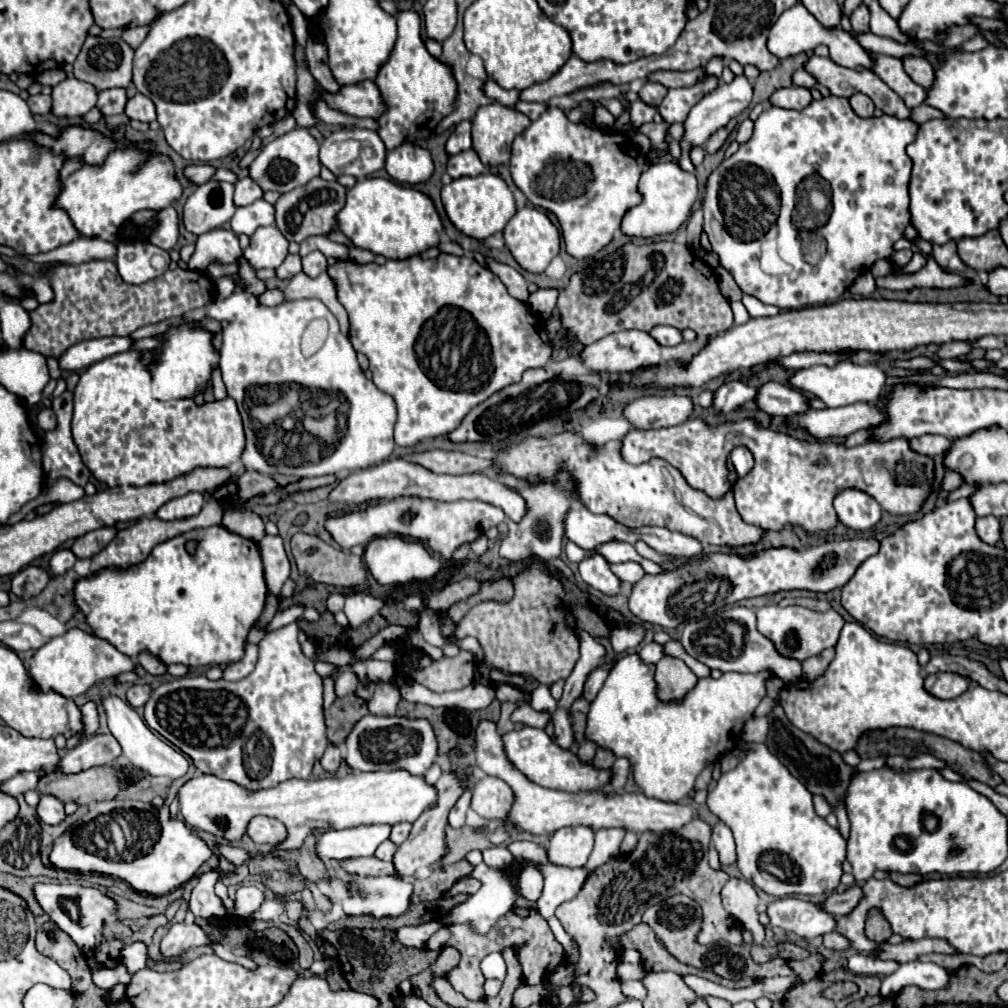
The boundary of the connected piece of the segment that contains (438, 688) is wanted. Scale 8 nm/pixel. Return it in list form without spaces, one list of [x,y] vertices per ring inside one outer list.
[[[462,650],[454,658],[446,656],[444,660],[434,660],[428,668],[414,672],[412,680],[438,694],[462,690],[474,680],[474,658],[470,652]]]

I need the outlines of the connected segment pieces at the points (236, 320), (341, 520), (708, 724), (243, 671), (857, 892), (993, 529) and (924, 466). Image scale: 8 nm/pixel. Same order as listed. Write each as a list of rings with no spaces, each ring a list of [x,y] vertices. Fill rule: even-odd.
[[[236,290],[232,296],[228,296],[228,298],[224,298],[224,300],[214,300],[212,304],[208,304],[204,307],[195,309],[190,311],[182,316],[174,317],[168,320],[164,320],[162,322],[156,324],[162,324],[164,328],[158,332],[158,334],[152,334],[152,336],[159,335],[164,333],[168,328],[172,326],[179,326],[180,324],[184,324],[184,322],[192,322],[199,321],[203,318],[216,318],[216,320],[228,320],[228,326],[222,330],[222,348],[220,348],[220,370],[222,370],[222,378],[224,378],[224,384],[226,384],[226,390],[228,390],[228,396],[230,398],[234,398],[236,400],[236,404],[238,404],[238,410],[240,410],[240,414],[242,414],[242,420],[244,420],[244,430],[246,430],[246,450],[244,450],[244,456],[242,456],[242,462],[244,462],[244,466],[248,468],[248,470],[258,470],[258,472],[262,472],[262,474],[268,474],[268,476],[272,476],[272,474],[294,474],[294,476],[298,476],[298,478],[312,478],[312,476],[328,476],[328,474],[348,474],[348,472],[356,472],[356,470],[362,470],[362,468],[368,468],[368,466],[374,466],[374,464],[382,464],[382,462],[386,462],[388,458],[390,458],[390,454],[392,454],[392,450],[394,450],[394,438],[392,438],[392,432],[394,432],[394,424],[396,424],[396,402],[394,402],[394,398],[392,396],[388,396],[386,392],[382,392],[382,390],[378,390],[376,386],[374,386],[374,382],[372,380],[368,380],[366,376],[364,376],[364,372],[362,372],[362,368],[360,368],[360,364],[358,364],[358,360],[356,360],[356,350],[352,348],[352,344],[350,344],[350,340],[348,340],[348,336],[344,336],[342,332],[340,332],[340,328],[338,328],[338,324],[336,324],[336,318],[332,316],[332,312],[328,310],[328,308],[324,308],[324,304],[320,304],[320,300],[312,300],[312,298],[308,298],[308,300],[294,300],[294,302],[288,302],[288,304],[278,304],[278,306],[274,306],[274,308],[268,308],[268,306],[262,306],[262,304],[258,304],[258,300],[252,296],[252,294],[248,294],[248,292],[244,292],[244,290]],[[318,318],[322,318],[322,320],[326,320],[328,322],[328,338],[326,338],[326,342],[322,344],[322,348],[314,354],[314,356],[310,356],[310,358],[306,358],[304,354],[302,354],[302,350],[300,350],[300,342],[302,342],[302,334],[304,334],[304,330],[306,330],[306,326],[312,322],[312,320],[318,320]],[[260,384],[300,384],[300,386],[304,386],[304,388],[320,388],[320,390],[326,390],[326,392],[334,392],[334,390],[338,390],[338,392],[342,392],[348,402],[350,402],[350,406],[348,406],[348,426],[346,426],[346,432],[344,432],[344,438],[342,438],[342,444],[338,444],[336,448],[334,448],[334,452],[332,454],[328,454],[326,458],[322,458],[320,462],[316,462],[316,464],[310,464],[310,462],[306,462],[306,464],[300,464],[300,466],[286,466],[286,464],[268,464],[268,460],[266,460],[266,454],[260,454],[260,442],[258,442],[258,436],[256,436],[256,432],[254,432],[254,428],[252,428],[252,416],[250,416],[250,408],[246,406],[246,396],[248,396],[248,392],[250,392],[250,388],[254,388],[254,386],[260,386]]]
[[[398,496],[392,500],[382,500],[378,504],[370,504],[366,510],[350,512],[342,516],[334,516],[326,520],[326,530],[334,536],[334,540],[342,548],[352,548],[356,544],[366,546],[372,538],[378,536],[402,536],[422,542],[430,550],[438,552],[444,562],[452,558],[452,552],[462,544],[474,542],[492,526],[504,522],[504,512],[500,508],[492,508],[480,500],[456,500],[456,502],[438,502],[416,496]]]
[[[636,654],[624,656],[608,674],[602,690],[596,700],[590,704],[586,738],[594,740],[602,748],[610,748],[616,756],[626,756],[632,762],[636,784],[644,790],[646,796],[656,796],[658,800],[682,800],[692,788],[696,776],[702,772],[704,764],[716,762],[720,756],[730,752],[740,736],[746,720],[752,718],[756,706],[766,696],[766,680],[770,672],[756,674],[722,674],[720,680],[702,678],[698,680],[692,696],[684,704],[660,704],[656,700],[656,682],[652,680],[654,666],[644,664]]]
[[[248,644],[244,650],[246,652],[244,652],[242,660],[232,662],[224,668],[224,672],[222,672],[224,680],[242,680],[254,670],[254,664],[256,664],[256,658],[258,658],[258,644]]]
[[[852,886],[844,894],[830,894],[828,900],[824,902],[824,908],[828,908],[828,912],[836,912],[836,916],[844,916],[850,914],[860,904],[862,896],[864,896],[862,888]]]
[[[984,516],[976,520],[976,532],[980,536],[980,540],[984,540],[986,544],[994,546],[1000,540],[1000,524],[994,516]]]
[[[692,418],[674,428],[634,428],[624,438],[622,456],[632,464],[662,458],[674,468],[678,468],[688,480],[688,484],[692,484],[692,488],[702,490],[712,498],[720,498],[724,496],[726,488],[730,488],[730,484],[726,482],[726,460],[736,446],[748,448],[756,460],[752,472],[744,478],[738,478],[732,488],[736,498],[736,510],[746,524],[754,524],[764,530],[782,530],[786,524],[802,526],[806,532],[812,534],[836,528],[838,514],[832,502],[836,494],[846,488],[856,488],[870,494],[888,514],[916,514],[926,502],[934,482],[934,458],[914,452],[908,438],[894,438],[888,442],[870,442],[846,448],[844,444],[832,440],[798,440],[784,432],[774,432],[766,426],[760,426],[750,418],[738,422],[724,422],[718,426],[706,424],[702,418]]]

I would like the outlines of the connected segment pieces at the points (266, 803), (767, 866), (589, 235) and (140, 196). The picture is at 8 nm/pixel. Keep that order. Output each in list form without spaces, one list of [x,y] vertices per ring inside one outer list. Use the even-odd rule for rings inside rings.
[[[378,770],[378,772],[352,772],[344,778],[332,776],[332,778],[322,778],[322,780],[286,780],[280,782],[278,786],[264,788],[264,790],[246,790],[244,786],[232,782],[232,780],[222,780],[212,774],[200,774],[194,776],[192,780],[184,782],[178,790],[178,802],[180,802],[180,814],[184,822],[196,830],[210,832],[216,838],[224,838],[226,842],[238,842],[242,836],[246,836],[248,822],[254,816],[274,816],[288,828],[288,836],[284,842],[277,845],[277,851],[294,850],[304,844],[304,838],[312,830],[342,830],[342,828],[354,828],[362,824],[398,824],[398,822],[414,822],[418,816],[430,808],[436,806],[438,800],[438,790],[436,786],[428,784],[424,776],[412,776],[406,770]]]
[[[746,744],[746,748],[746,758],[732,772],[724,772],[718,786],[708,794],[708,808],[734,834],[742,876],[778,898],[788,894],[830,894],[840,884],[846,840],[814,812],[812,794],[764,744]],[[738,776],[742,776],[740,782]]]
[[[548,108],[516,136],[510,158],[514,184],[534,206],[558,218],[566,252],[574,258],[594,256],[612,240],[626,210],[640,204],[638,180],[648,166],[624,134],[572,124],[560,108]]]
[[[136,144],[112,150],[100,166],[86,164],[62,182],[62,192],[56,198],[56,206],[64,208],[78,232],[86,238],[102,238],[108,242],[120,242],[116,232],[120,224],[138,210],[154,210],[170,206],[182,196],[182,184],[178,180],[172,160],[162,152],[146,152]]]

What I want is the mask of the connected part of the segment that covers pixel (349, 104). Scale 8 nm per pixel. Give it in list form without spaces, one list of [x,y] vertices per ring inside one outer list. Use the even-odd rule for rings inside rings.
[[[370,80],[352,84],[348,88],[342,86],[342,90],[338,94],[324,94],[324,98],[330,108],[350,114],[350,116],[380,118],[386,112],[386,104],[380,96],[380,90]]]

